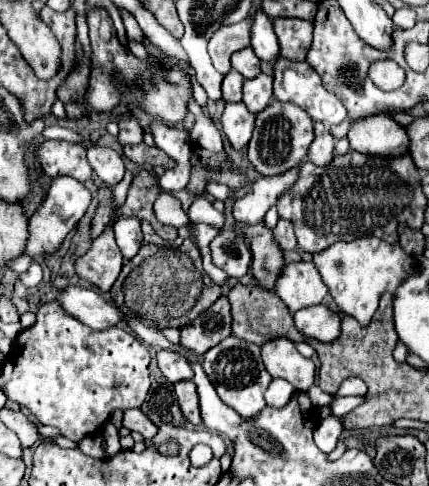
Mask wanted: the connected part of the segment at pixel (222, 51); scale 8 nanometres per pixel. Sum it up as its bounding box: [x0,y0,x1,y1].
[209,18,251,74]

